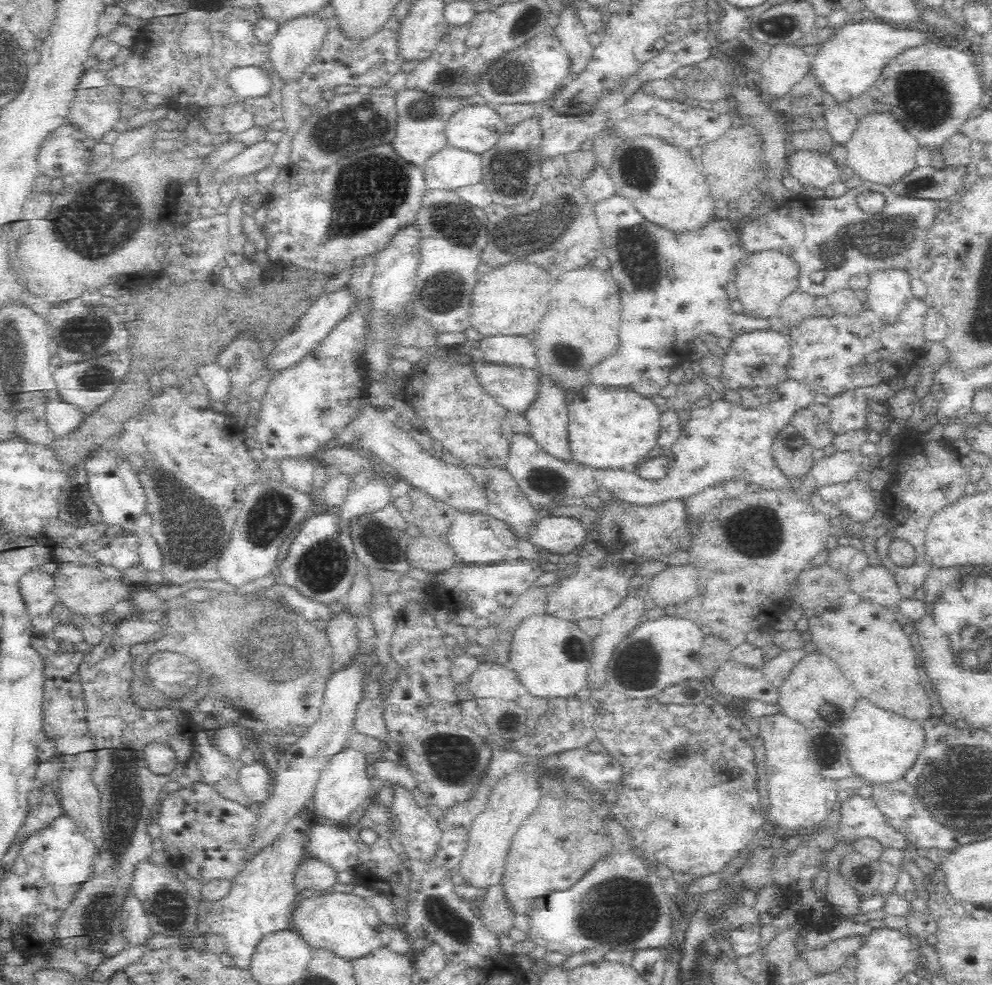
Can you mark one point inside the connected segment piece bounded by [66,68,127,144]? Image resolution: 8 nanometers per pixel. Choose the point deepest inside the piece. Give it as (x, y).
(96, 108)

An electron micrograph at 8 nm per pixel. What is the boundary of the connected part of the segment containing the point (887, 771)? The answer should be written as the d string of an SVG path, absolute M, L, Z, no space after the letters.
M860 698L852 716L842 723L843 743L855 775L870 783L888 783L900 779L926 746L926 734L918 720L886 712L866 698Z

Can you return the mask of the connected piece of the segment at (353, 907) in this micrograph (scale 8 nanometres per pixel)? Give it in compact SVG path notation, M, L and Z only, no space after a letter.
M333 890L297 899L290 924L310 950L324 950L350 962L388 947L393 930L379 919L369 900Z

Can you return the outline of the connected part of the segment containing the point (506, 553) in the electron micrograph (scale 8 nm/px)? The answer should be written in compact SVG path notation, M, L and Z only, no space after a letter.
M457 510L451 527L445 537L446 543L454 553L455 562L466 562L473 565L492 565L502 561L513 561L520 559L517 547L519 537L502 520L494 518L486 511L470 512Z

